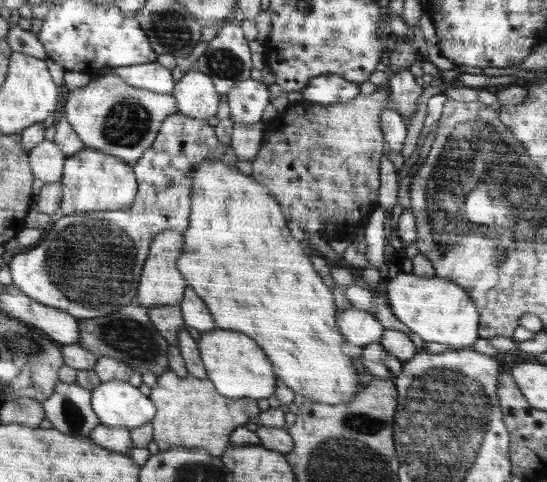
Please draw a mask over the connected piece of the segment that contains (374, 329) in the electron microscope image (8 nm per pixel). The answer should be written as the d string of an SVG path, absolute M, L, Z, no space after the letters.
M356 307L342 310L339 329L347 337L348 342L361 347L372 342L378 343L385 332L382 324L372 314Z

